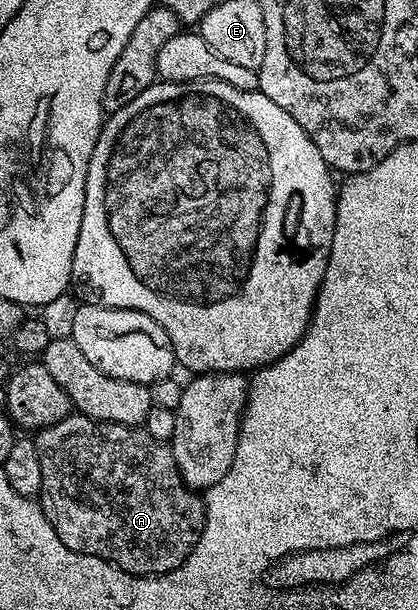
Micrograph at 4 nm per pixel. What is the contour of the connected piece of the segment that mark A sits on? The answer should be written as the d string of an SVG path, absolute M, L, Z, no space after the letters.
M71 413L68 417L64 417L64 421L51 427L43 427L37 432L36 442L40 453L40 473L42 474L40 506L52 529L56 529L60 541L64 541L68 549L79 551L82 555L100 557L105 563L110 563L129 575L167 575L170 571L175 571L190 556L190 551L198 543L200 533L206 524L206 504L203 496L187 487L186 482L182 480L174 460L174 452L167 444L156 441L142 427L129 427L101 419L89 419L84 413Z

